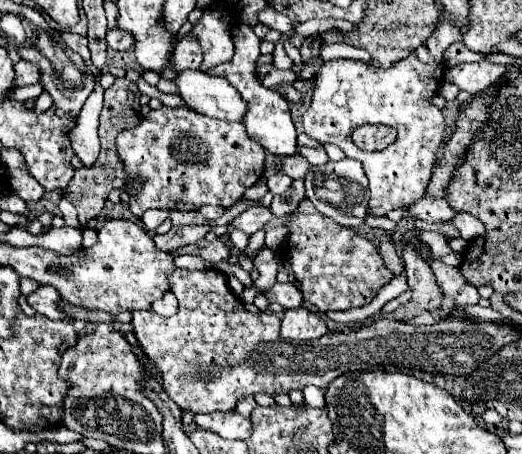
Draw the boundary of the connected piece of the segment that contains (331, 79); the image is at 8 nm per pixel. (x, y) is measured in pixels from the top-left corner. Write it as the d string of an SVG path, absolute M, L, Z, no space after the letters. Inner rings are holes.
M440 16L438 26L434 30L434 34L430 36L430 40L426 40L424 46L416 48L406 60L394 64L392 68L384 70L384 68L372 68L364 62L356 62L356 60L330 60L326 64L322 64L320 68L320 76L316 74L316 88L314 88L314 98L310 108L304 114L304 132L318 140L320 144L336 144L338 148L344 150L344 154L348 158L360 160L364 166L364 172L368 176L370 182L370 200L368 200L368 214L372 216L386 216L386 212L394 210L394 208L406 208L410 204L414 204L416 200L420 200L426 194L426 186L428 186L428 172L432 172L432 160L436 160L436 152L442 144L444 138L444 116L442 112L432 106L428 102L428 98L432 98L436 94L436 90L440 88L442 80L444 80L444 50L462 40L460 30L456 28L456 24L452 24L452 20L448 20L448 16ZM362 124L386 124L398 130L398 138L394 144L390 144L388 148L384 148L382 152L364 152L358 150L358 146L352 142L350 134L362 126Z

